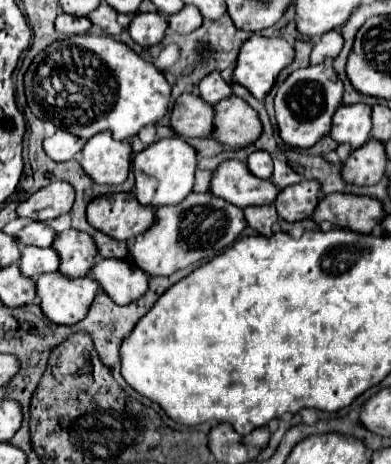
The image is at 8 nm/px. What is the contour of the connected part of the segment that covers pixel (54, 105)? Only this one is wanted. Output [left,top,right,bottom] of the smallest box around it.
[25,36,171,140]

